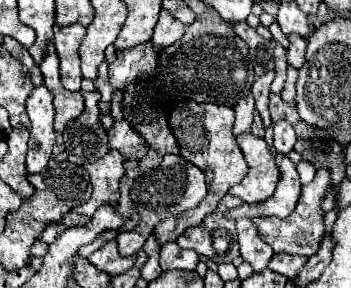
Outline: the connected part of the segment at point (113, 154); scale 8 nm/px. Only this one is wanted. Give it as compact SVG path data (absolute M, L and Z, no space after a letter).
M110 150L100 160L86 166L92 182L92 204L82 204L74 208L78 214L94 214L94 210L102 204L116 204L120 200L120 180L126 174L124 156L116 150Z

